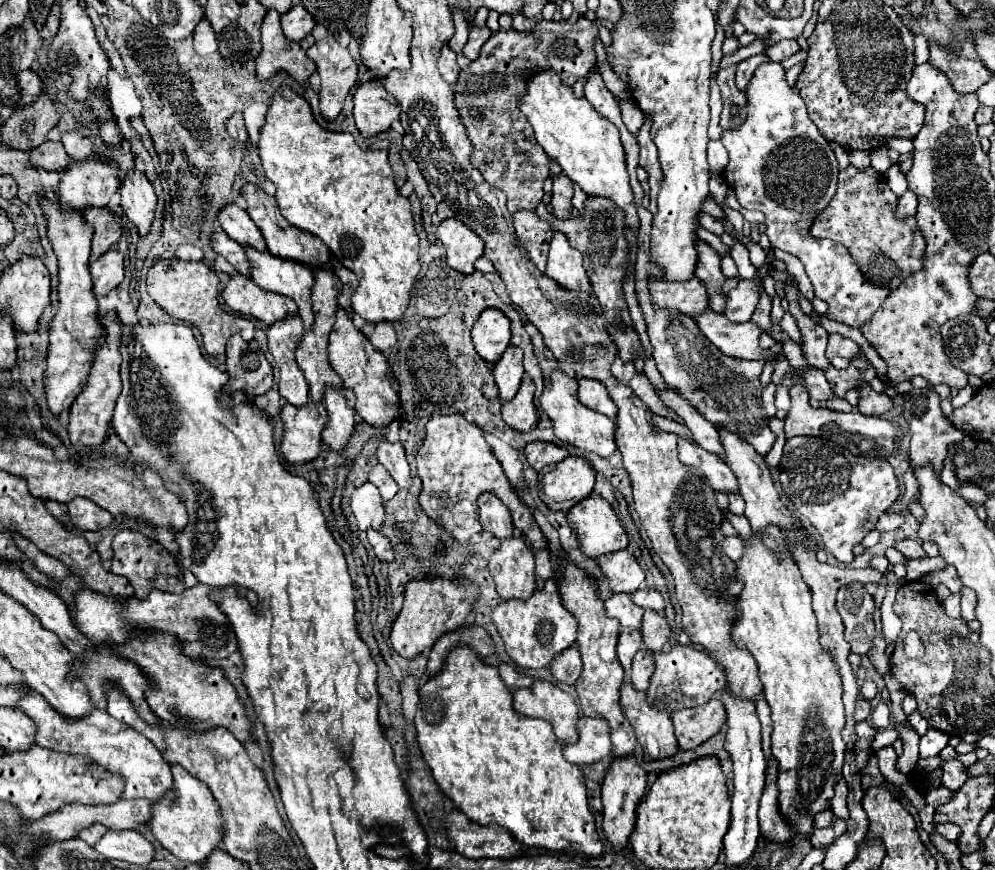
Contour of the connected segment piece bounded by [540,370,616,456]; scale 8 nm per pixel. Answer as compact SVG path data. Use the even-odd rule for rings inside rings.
M554 370L550 374L548 386L544 388L544 392L540 396L540 406L544 408L548 418L554 422L554 434L570 446L582 448L586 452L596 452L600 456L610 456L616 450L616 444L614 444L616 426L614 426L614 422L608 416L598 414L598 412L586 408L584 404L580 404L576 392L578 392L578 380L576 378L568 376L562 370Z

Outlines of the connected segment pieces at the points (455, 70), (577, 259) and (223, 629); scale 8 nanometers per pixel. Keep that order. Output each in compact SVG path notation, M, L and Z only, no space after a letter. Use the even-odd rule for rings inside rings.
M442 46L442 54L440 54L440 60L438 60L438 68L440 68L440 74L442 78L448 82L448 84L456 84L458 80L458 74L460 74L460 66L456 62L456 54L446 46Z
M554 232L548 252L548 266L546 276L552 278L556 284L576 292L592 292L588 276L582 266L582 254L574 250L562 232Z
M196 584L194 588L188 588L180 594L164 594L160 590L152 590L148 600L116 600L116 598L108 598L102 594L96 594L92 590L80 590L76 594L76 620L74 620L76 628L88 636L94 644L102 644L106 638L112 638L114 642L124 642L128 636L128 632L132 632L134 628L148 628L148 630L162 630L162 632L172 632L180 638L182 642L182 650L186 656L194 658L194 660L212 660L212 658L228 658L232 652L238 650L238 640L236 634L226 618L226 614L218 608L218 604L214 600L210 600L210 586L206 584Z

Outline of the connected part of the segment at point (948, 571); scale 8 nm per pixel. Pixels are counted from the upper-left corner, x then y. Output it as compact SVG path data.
M946 566L946 568L940 570L940 572L932 572L932 574L928 574L924 580L926 580L928 584L932 584L932 586L944 584L950 592L960 592L960 590L964 588L962 580L956 576L956 568L952 568L952 566Z

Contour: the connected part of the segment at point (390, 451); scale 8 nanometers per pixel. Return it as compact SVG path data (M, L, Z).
M380 440L378 452L376 452L380 464L392 474L396 484L400 488L410 488L412 486L412 476L410 476L410 466L406 462L406 454L400 442L390 444L386 440Z

